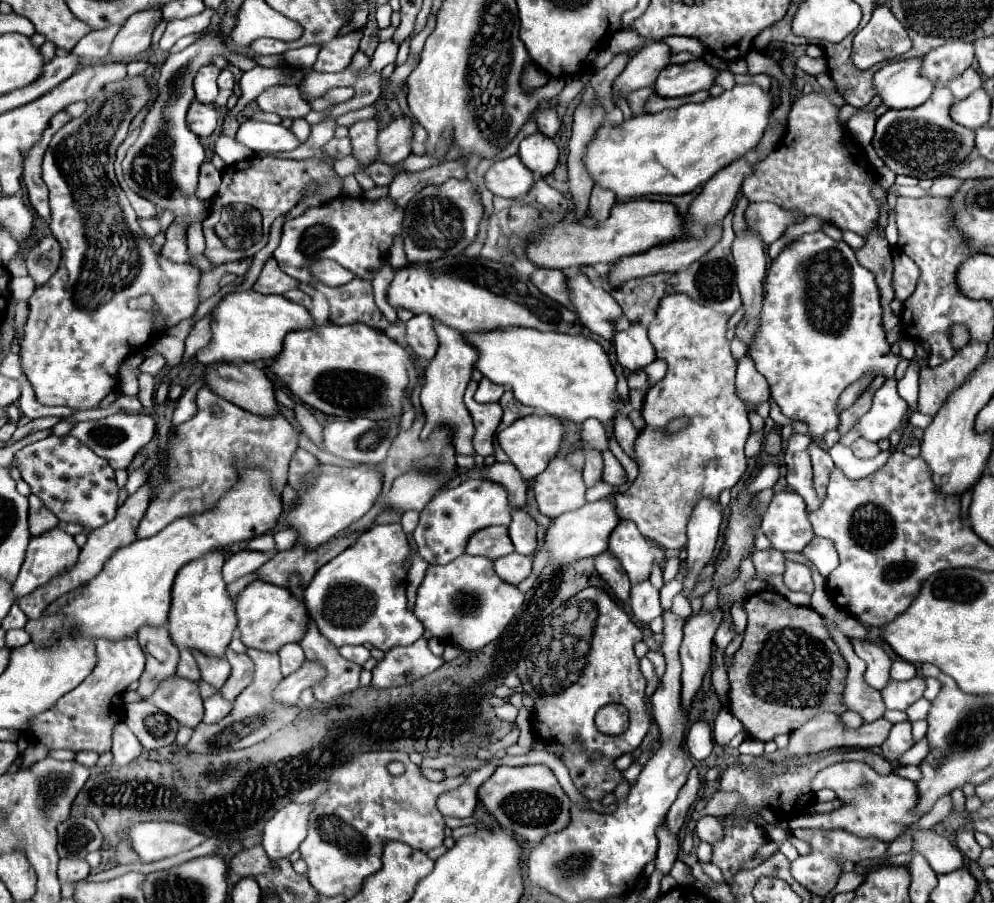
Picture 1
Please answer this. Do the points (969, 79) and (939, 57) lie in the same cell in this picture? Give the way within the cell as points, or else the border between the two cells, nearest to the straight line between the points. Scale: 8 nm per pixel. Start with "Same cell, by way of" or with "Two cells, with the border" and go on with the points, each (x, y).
Two cells, with the border (945, 86), (951, 79), (955, 79), (956, 76), (962, 74), (962, 72), (964, 72), (966, 68), (969, 68), (971, 65), (974, 65)

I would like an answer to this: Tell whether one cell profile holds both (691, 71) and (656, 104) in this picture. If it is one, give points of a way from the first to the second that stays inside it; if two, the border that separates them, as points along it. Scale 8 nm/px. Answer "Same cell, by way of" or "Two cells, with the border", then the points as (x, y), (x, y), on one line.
Two cells, with the border (653, 93), (656, 93), (658, 96), (664, 98), (677, 98), (680, 96), (687, 96), (699, 92), (707, 92)

